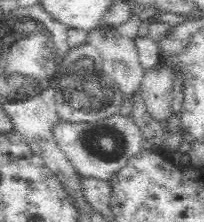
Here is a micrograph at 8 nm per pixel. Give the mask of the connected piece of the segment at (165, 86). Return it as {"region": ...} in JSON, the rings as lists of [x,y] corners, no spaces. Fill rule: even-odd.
{"region":[[[158,63],[145,70],[139,90],[142,91],[148,114],[158,122],[166,120],[171,115],[172,86],[174,75],[166,65]]]}

